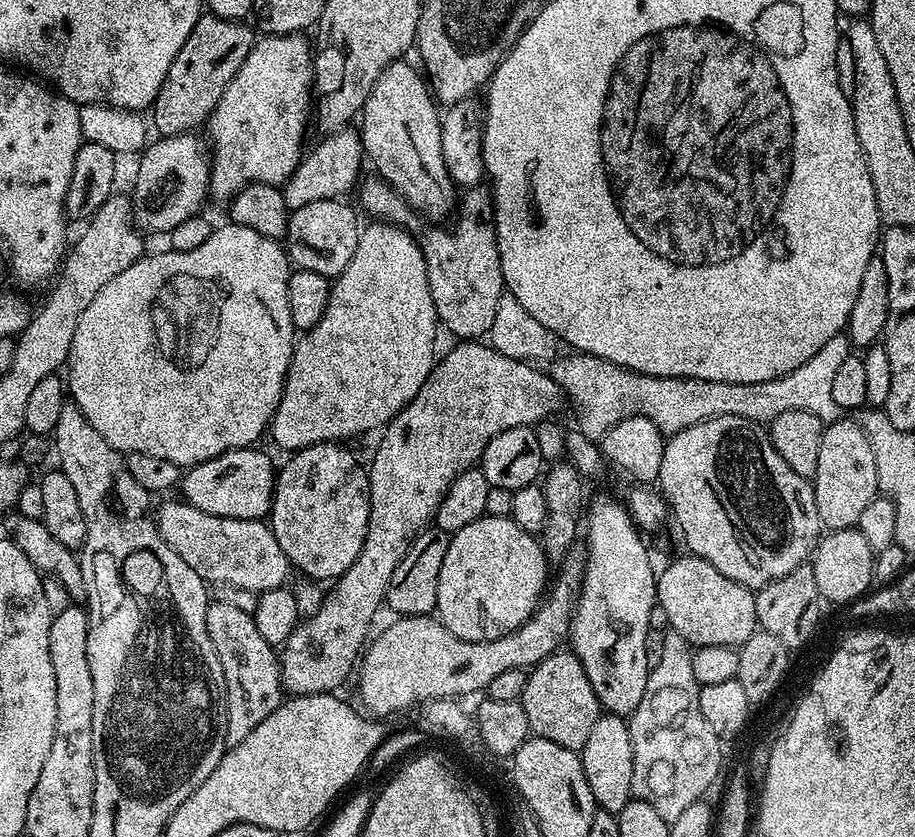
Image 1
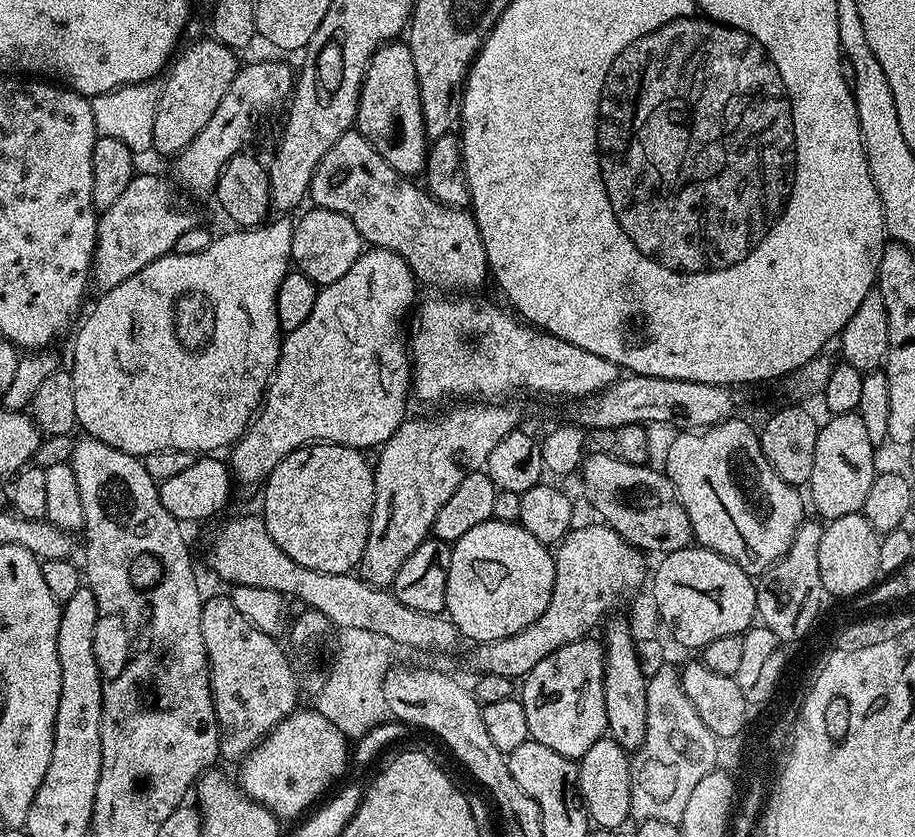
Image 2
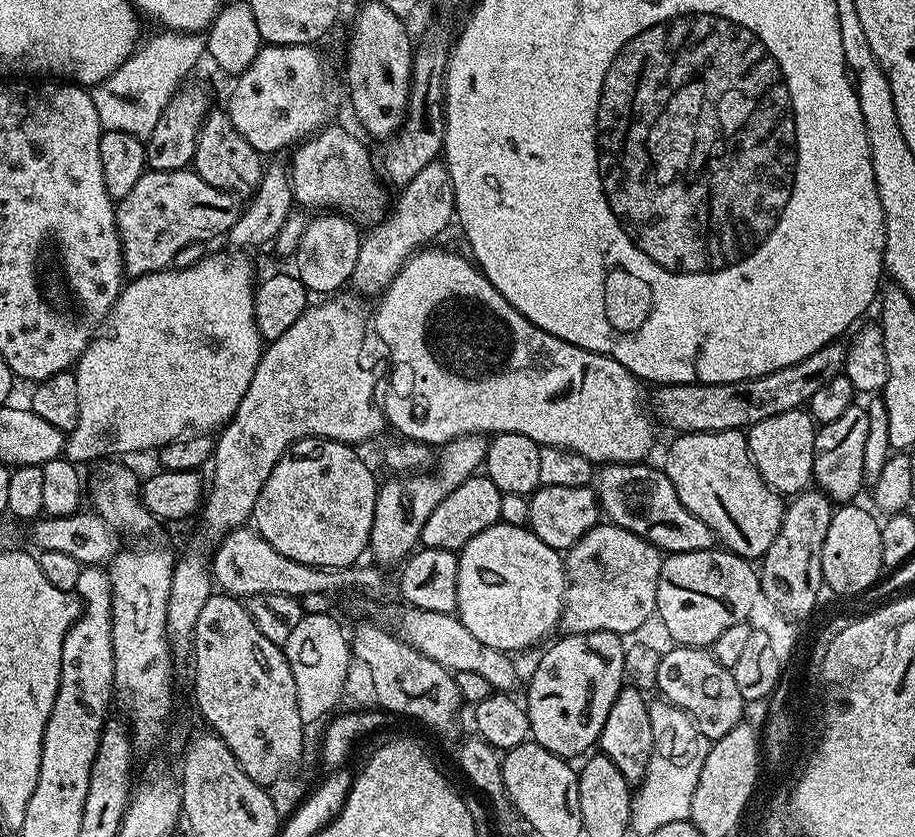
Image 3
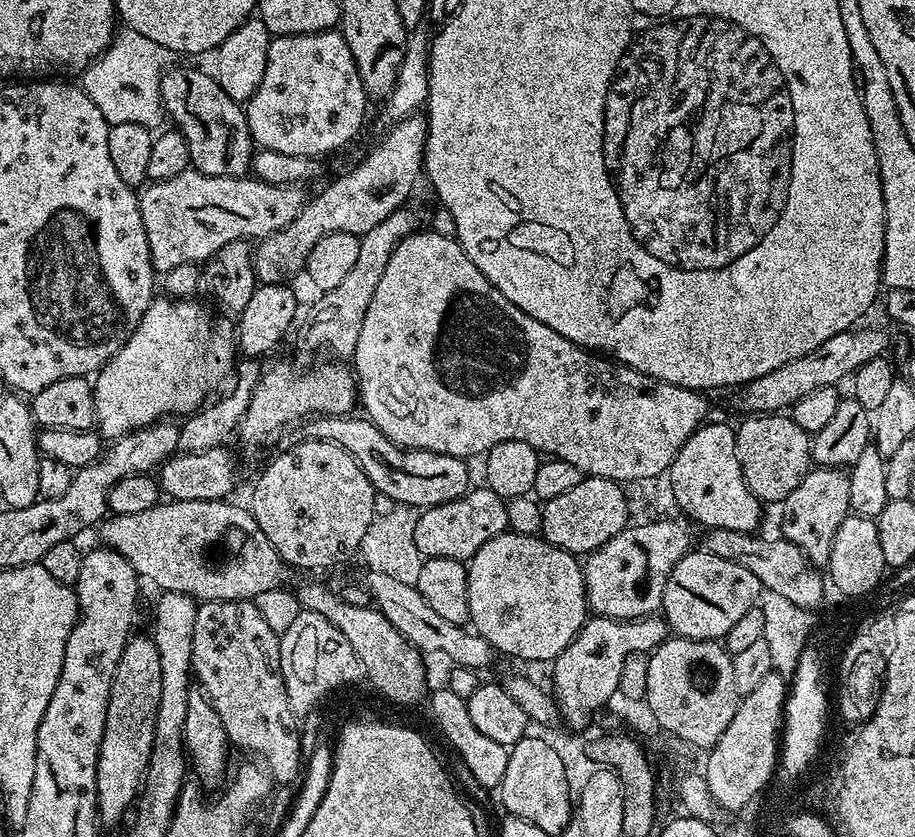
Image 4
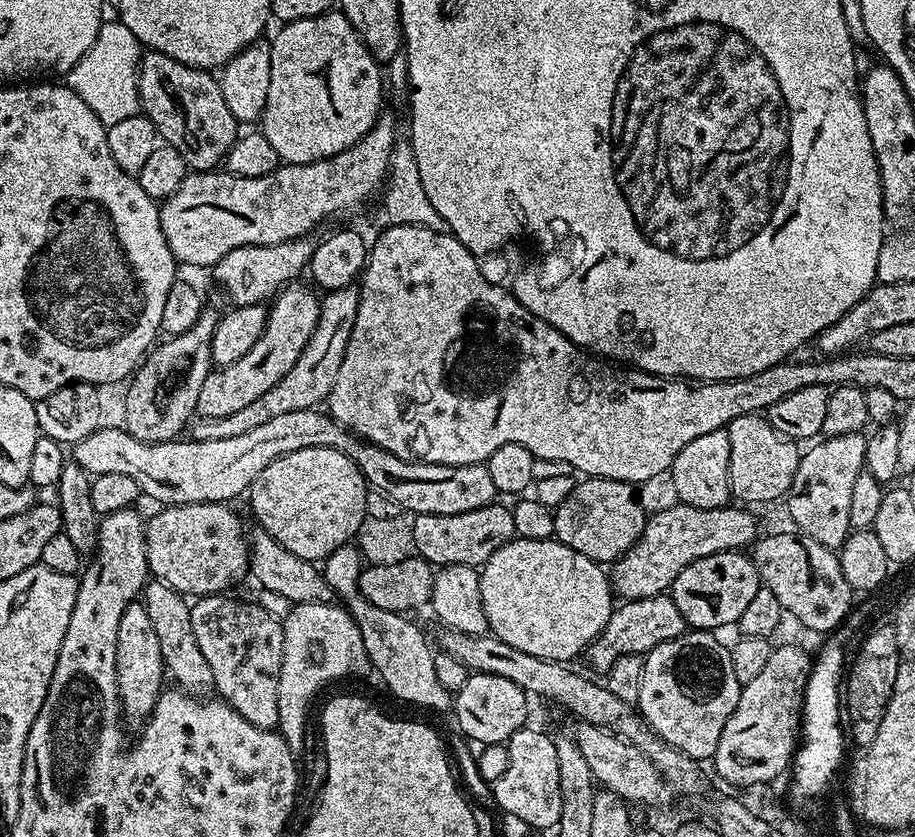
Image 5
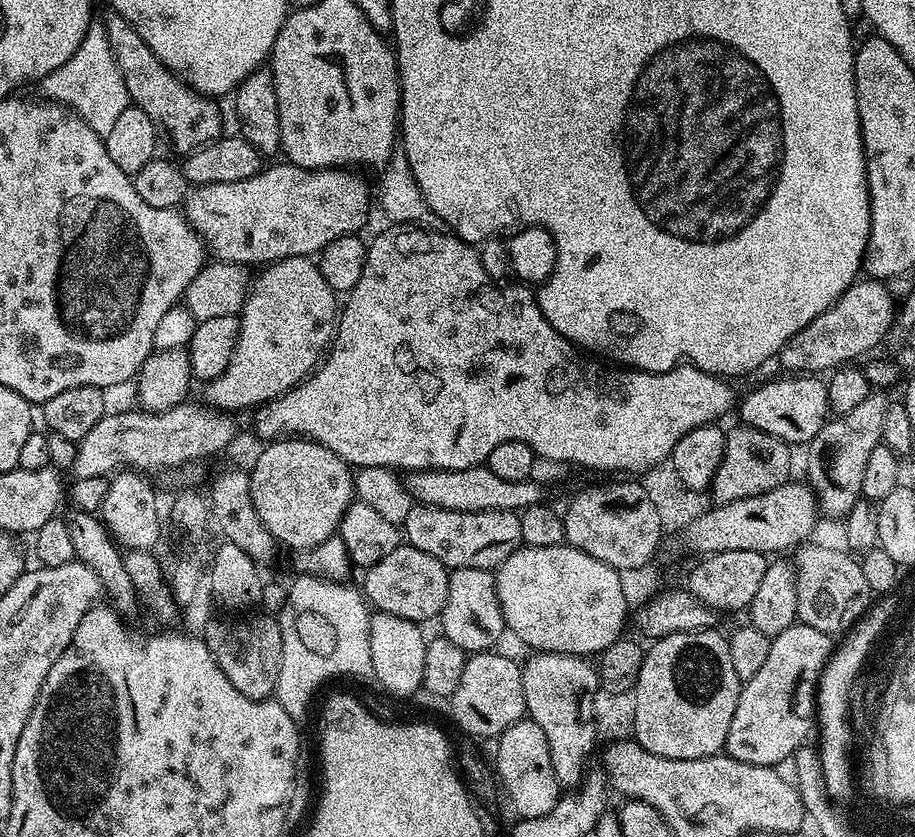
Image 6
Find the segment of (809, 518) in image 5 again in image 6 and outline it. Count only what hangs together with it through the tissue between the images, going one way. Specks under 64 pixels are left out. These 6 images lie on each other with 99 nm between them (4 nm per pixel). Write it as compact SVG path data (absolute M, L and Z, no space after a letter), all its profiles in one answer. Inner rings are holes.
M880 390L873 391L854 410L833 415L825 420L822 430L807 445L808 477L806 483L816 496L819 511L828 516L843 518L862 498L862 474L874 446L882 441L882 414L886 414L889 397Z

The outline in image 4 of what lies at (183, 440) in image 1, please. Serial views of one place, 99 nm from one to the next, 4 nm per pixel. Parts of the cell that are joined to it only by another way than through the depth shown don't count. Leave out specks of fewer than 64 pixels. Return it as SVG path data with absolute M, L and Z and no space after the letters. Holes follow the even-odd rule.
M192 298L163 299L153 299L152 305L146 310L146 314L142 314L139 326L132 331L127 342L101 366L92 380L96 411L94 428L105 441L119 440L121 436L165 418L191 416L225 387L224 379L227 376L229 379L237 367L236 330L229 317L213 315L203 303L195 304L197 301Z

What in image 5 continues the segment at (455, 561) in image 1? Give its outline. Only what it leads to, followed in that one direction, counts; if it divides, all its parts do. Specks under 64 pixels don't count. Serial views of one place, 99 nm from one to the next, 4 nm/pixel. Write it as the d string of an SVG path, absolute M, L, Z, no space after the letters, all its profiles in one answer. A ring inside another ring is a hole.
M514 538L490 554L479 574L488 632L540 660L572 662L599 638L614 607L609 573L555 538Z

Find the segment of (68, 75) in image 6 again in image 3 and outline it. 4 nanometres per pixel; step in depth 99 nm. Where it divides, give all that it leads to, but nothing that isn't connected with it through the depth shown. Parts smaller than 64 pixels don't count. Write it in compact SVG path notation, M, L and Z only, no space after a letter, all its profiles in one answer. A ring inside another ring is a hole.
M160 30L157 36L143 41L132 56L100 84L91 89L94 110L98 110L103 131L122 130L122 134L134 134L134 138L147 142L166 102L179 92L196 63L206 56L206 40L199 32L174 32Z

